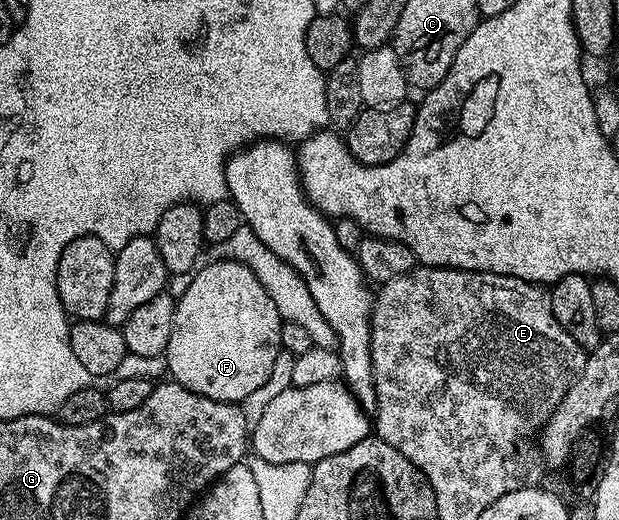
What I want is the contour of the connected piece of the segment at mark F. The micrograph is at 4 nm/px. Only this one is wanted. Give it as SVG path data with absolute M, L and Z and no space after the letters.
M218 259L206 264L206 267L201 265L193 271L193 280L191 285L187 285L187 293L176 300L175 325L163 363L169 366L173 374L170 376L187 389L215 401L241 405L246 397L271 377L272 366L282 351L283 320L279 309L275 309L275 301L267 297L267 289L259 285L259 277L255 277L247 265L235 259Z

